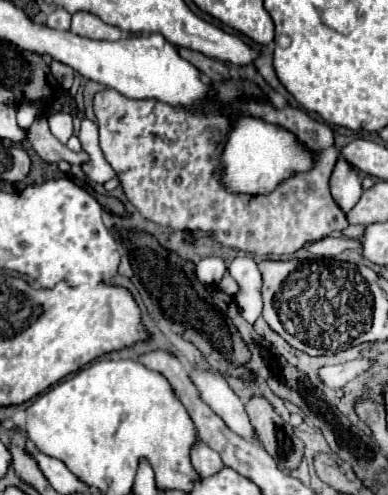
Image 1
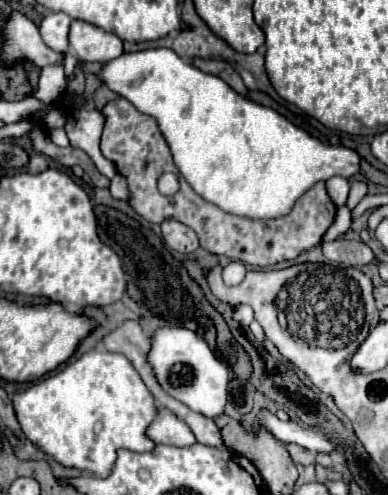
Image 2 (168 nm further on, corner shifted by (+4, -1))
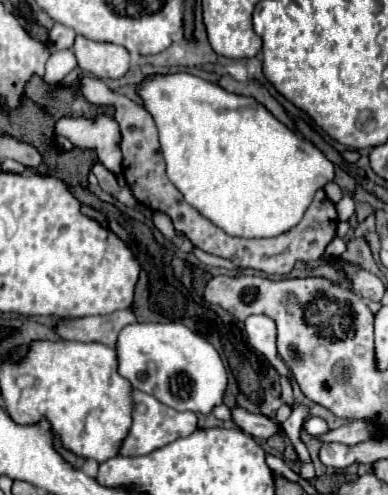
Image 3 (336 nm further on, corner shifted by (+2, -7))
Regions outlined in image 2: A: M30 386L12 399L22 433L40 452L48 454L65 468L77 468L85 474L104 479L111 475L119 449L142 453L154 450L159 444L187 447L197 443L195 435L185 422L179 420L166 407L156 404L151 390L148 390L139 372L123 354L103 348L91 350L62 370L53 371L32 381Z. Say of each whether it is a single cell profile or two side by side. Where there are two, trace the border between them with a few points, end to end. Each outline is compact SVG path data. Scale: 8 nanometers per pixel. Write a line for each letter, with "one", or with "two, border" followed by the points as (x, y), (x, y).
A: two, border (158, 406), (157, 413), (146, 428), (146, 435), (156, 444)

